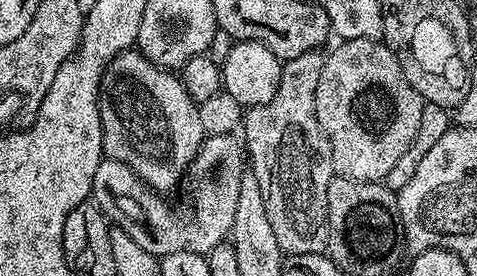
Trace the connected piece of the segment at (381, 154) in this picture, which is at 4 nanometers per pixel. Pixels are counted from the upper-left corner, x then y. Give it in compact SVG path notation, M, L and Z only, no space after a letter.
M376 38L344 40L333 51L325 54L319 88L315 88L315 116L331 144L331 160L336 177L350 178L352 182L384 183L387 172L395 168L399 156L411 148L419 119L423 117L426 101L411 88L399 60L389 51L384 41Z

